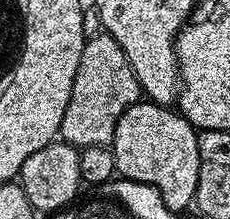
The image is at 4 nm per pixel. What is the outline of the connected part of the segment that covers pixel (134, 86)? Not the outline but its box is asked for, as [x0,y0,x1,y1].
[58,35,140,150]

